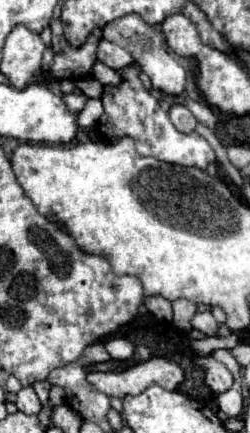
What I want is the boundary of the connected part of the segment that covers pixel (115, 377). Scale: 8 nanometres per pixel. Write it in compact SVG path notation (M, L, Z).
M151 358L147 362L135 364L123 372L91 372L87 380L103 394L123 398L129 394L145 392L151 384L175 390L183 382L183 370L177 362L167 358Z

